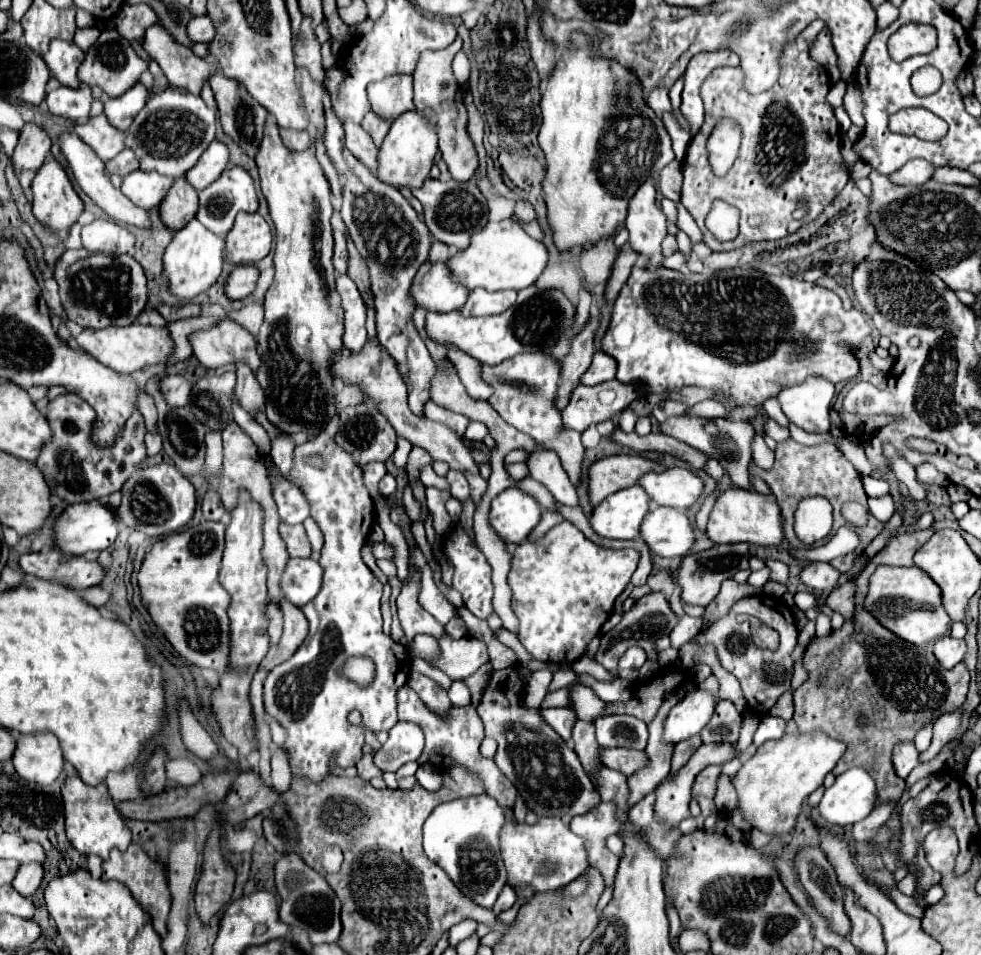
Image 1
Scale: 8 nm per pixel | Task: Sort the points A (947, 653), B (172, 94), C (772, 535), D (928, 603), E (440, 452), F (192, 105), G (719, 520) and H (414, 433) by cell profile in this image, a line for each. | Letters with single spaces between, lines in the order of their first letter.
A
B F
C G
D
E H

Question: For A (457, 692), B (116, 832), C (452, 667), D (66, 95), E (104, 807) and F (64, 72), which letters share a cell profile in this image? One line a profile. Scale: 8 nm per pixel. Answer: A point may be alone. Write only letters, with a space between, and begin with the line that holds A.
A
B E
C
D
F

